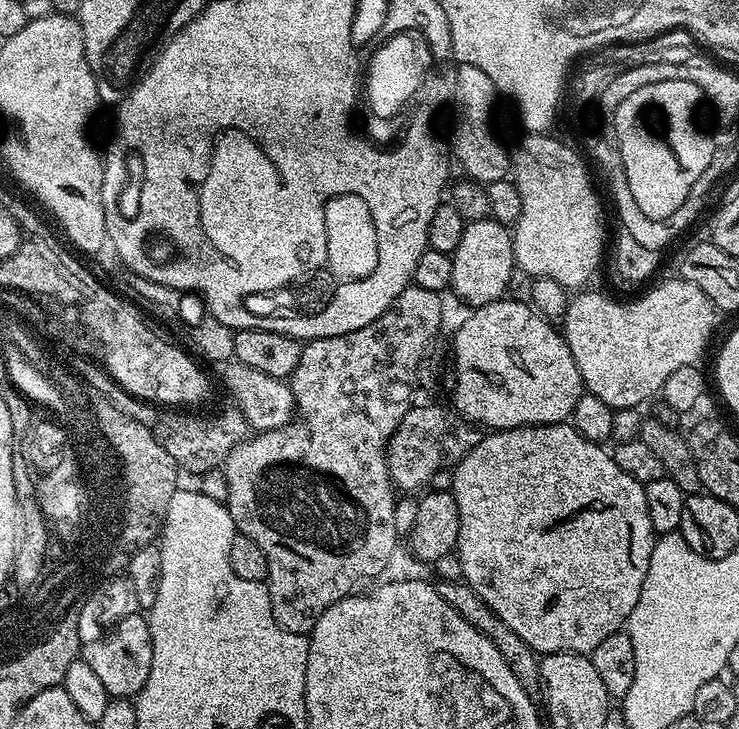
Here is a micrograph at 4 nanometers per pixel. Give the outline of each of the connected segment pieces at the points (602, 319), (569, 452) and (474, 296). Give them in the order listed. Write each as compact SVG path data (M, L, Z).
M673 278L657 288L649 287L645 296L623 304L620 300L611 300L600 292L584 290L580 296L571 301L568 311L562 317L562 335L568 344L570 354L580 371L583 387L602 402L606 402L613 410L636 408L643 400L659 393L664 387L666 378L687 364L696 364L703 354L708 339L712 336L712 327L716 324L717 309L713 308L710 298L694 286L694 282Z
M571 423L533 424L522 428L506 428L485 435L455 465L450 489L458 506L458 542L454 549L461 560L463 583L471 586L490 606L490 610L522 642L526 642L537 654L550 652L582 652L590 654L598 642L610 638L610 634L621 631L627 625L634 606L638 606L638 594L642 594L642 582L650 570L650 554L654 554L657 532L650 522L650 510L646 510L644 485L639 484L630 474L625 474L614 462L611 451L604 444L587 440Z
M485 218L483 220L473 220L465 223L462 242L458 242L455 252L451 253L454 274L452 275L451 291L456 292L460 300L465 300L472 308L481 308L483 304L489 304L501 299L508 288L508 283L512 280L514 273L514 261L512 258L512 232L505 225L498 221Z

